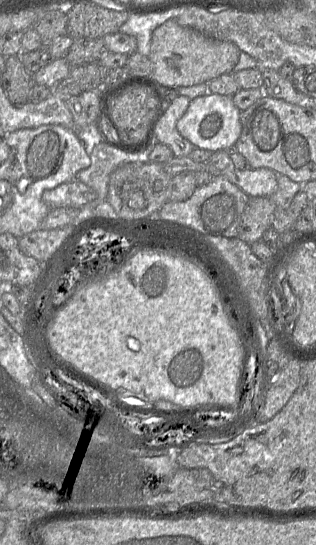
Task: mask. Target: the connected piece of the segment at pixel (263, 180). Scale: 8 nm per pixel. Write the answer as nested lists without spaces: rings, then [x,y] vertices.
[[[267,168],[222,171],[221,176],[238,186],[249,197],[269,197],[277,187],[276,172]]]

